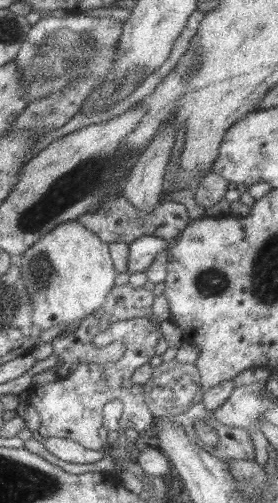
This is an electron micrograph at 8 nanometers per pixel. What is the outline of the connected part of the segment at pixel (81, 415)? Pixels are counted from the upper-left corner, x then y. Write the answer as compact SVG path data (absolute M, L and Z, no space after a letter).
M138 316L115 321L97 333L91 341L96 347L102 347L111 341L124 343L122 357L112 366L104 369L97 363L76 362L68 366L68 373L65 376L55 377L45 384L31 384L26 389L23 401L36 410L40 419L37 431L41 437L60 437L75 441L86 449L102 449L102 442L98 436L101 411L103 405L111 399L119 399L123 403L123 413L118 423L119 431L134 430L143 433L148 430L154 416L146 406L147 399L142 396L142 384L130 382L130 375L140 365L148 363L154 355L154 346L159 339L161 339L159 327L148 321L148 318Z

